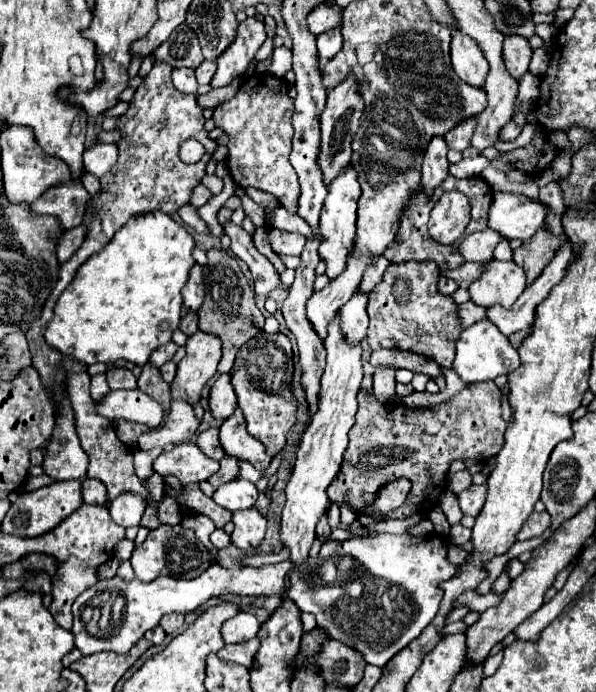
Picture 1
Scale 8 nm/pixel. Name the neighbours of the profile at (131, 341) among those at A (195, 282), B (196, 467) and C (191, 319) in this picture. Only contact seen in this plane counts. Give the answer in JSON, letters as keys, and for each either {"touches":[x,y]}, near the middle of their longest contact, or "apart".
{"A":{"touches":[184,285]},"B":"apart","C":{"touches":[180,320]}}

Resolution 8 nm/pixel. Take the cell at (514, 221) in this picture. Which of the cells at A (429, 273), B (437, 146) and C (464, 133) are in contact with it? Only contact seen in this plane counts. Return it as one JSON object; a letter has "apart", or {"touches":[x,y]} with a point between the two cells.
{"A":"apart","B":"apart","C":"apart"}

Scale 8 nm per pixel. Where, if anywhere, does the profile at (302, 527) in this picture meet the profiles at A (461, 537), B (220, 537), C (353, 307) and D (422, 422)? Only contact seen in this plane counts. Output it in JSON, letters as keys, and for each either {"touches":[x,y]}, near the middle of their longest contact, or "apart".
{"A":"apart","B":"apart","C":{"touches":[342,334]},"D":{"touches":[345,448]}}

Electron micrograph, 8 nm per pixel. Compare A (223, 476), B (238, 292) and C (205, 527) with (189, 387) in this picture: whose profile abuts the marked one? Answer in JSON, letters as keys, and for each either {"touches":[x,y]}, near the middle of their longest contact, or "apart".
{"A":"apart","B":{"touches":[216,336]},"C":"apart"}

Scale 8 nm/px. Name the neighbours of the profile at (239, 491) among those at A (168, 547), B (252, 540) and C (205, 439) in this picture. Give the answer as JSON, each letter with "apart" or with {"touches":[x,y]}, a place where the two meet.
{"A":"apart","B":{"touches":[243,509]},"C":"apart"}

